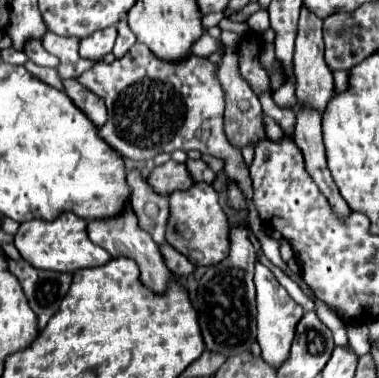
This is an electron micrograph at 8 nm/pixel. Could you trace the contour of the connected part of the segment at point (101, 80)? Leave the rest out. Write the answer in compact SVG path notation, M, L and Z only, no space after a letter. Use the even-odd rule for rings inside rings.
M136 42L124 58L114 60L112 64L104 64L102 60L96 62L90 70L86 70L78 82L98 94L108 108L108 122L100 128L100 136L118 150L124 158L130 160L150 160L162 152L174 152L174 150L198 150L202 154L214 154L218 158L226 160L226 174L228 178L234 178L238 186L242 186L242 194L246 194L246 206L248 206L248 222L254 238L260 242L262 252L266 258L288 272L292 280L296 280L302 290L318 302L318 318L330 326L334 334L336 346L348 346L346 338L346 326L340 322L338 316L334 316L302 282L300 276L292 274L288 266L280 258L280 242L264 234L262 220L258 218L258 212L254 210L254 190L248 174L248 166L244 164L244 158L240 150L228 144L224 130L222 130L222 114L224 114L224 92L220 88L220 82L216 80L216 66L208 58L190 56L184 62L164 62L156 58L146 46Z

